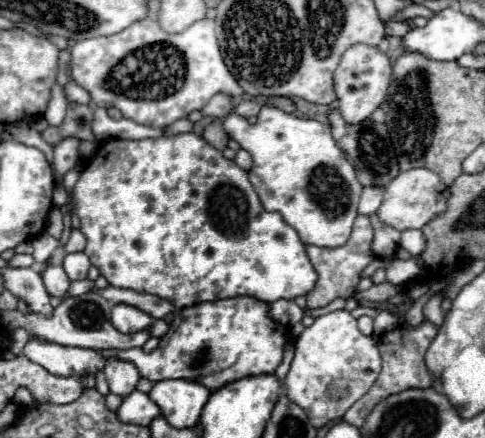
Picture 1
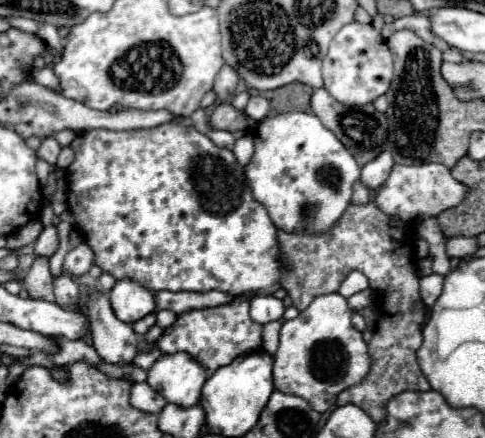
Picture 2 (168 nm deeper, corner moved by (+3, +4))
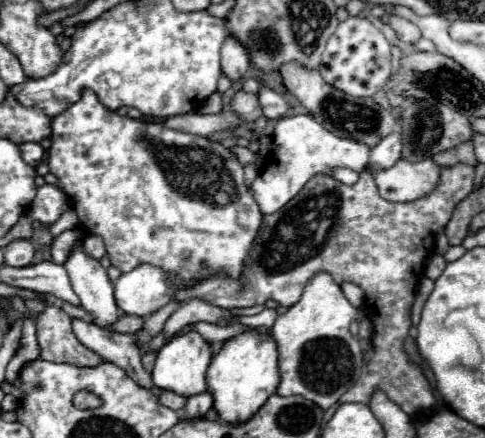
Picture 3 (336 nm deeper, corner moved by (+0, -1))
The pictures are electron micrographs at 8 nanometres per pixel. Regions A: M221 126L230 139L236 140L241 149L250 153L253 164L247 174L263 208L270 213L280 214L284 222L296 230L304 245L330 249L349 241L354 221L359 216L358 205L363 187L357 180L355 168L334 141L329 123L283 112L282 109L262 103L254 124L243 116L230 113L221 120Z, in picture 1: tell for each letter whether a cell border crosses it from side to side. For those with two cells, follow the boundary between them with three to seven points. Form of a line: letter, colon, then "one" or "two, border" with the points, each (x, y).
A: one

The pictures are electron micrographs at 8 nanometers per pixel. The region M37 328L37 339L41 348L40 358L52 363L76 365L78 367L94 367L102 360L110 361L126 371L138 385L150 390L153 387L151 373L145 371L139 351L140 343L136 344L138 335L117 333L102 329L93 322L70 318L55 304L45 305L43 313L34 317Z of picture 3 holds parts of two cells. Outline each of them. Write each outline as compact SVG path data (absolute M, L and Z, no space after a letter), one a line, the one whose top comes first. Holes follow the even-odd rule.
M55 304L45 305L43 313L34 317L40 358L52 363L94 367L102 363L100 355L82 345L72 331L72 318Z
M72 318L72 331L82 345L103 360L121 367L138 385L148 390L153 387L151 373L146 372L142 365L140 343L136 344L138 335L102 329L93 322L78 318Z

